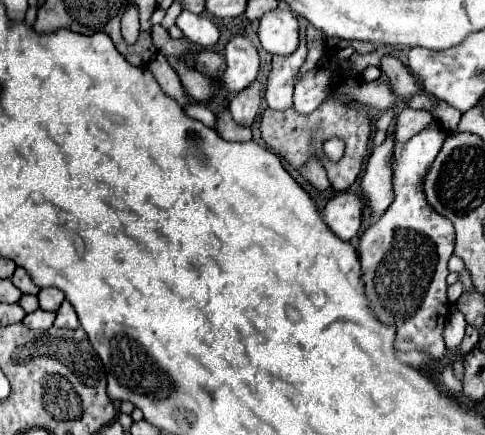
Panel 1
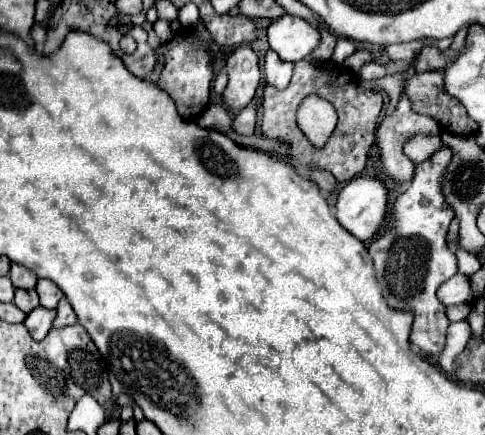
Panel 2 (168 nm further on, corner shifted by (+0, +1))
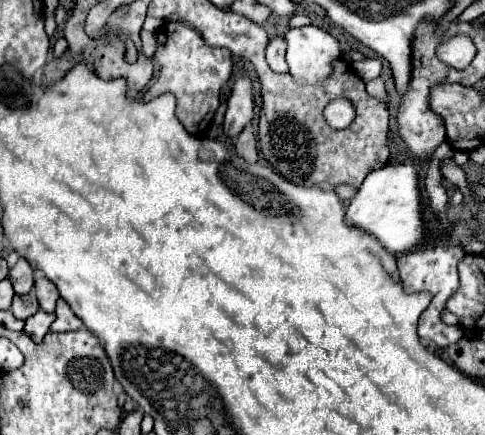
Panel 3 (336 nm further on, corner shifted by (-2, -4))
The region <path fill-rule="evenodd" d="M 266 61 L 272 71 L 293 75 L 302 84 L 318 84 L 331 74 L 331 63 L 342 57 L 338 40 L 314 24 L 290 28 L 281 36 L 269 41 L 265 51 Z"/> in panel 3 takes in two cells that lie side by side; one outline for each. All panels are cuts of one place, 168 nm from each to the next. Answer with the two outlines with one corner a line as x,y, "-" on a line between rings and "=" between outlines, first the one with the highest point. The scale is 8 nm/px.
314,24
290,28
282,34
287,45
289,74
302,84
318,84
331,74
331,63
342,57
338,40
=
282,35
269,41
265,56
272,71
279,74
289,74
289,68
285,60
286,50
287,45

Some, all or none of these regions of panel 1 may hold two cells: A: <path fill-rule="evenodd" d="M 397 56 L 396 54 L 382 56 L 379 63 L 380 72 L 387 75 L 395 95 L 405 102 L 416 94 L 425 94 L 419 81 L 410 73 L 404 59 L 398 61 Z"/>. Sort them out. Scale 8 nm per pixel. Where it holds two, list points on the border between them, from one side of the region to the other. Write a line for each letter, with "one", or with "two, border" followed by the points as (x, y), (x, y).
A: one

